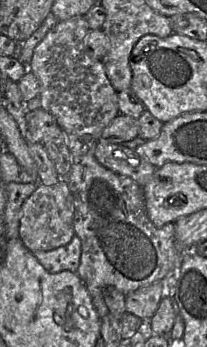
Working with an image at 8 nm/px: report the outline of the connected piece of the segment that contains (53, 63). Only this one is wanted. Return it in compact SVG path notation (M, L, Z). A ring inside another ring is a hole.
M75 16L65 21L59 21L53 26L43 38L43 40L36 46L31 60L31 72L37 77L40 83L40 101L41 109L51 114L57 121L60 128L64 131L69 151L72 157L71 170L66 178L63 178L72 194L74 201L74 231L77 237L81 240L82 251L80 265L77 270L77 275L81 278L89 291L92 298L103 296L103 288L106 286L114 286L124 295L129 294L141 287L150 285L158 281L170 281L173 273L179 272L183 254L181 253L175 243L174 223L168 223L162 228L154 226L148 217L145 198L142 187L129 177L121 176L106 167L102 166L95 158L94 152L97 143L100 140L102 131L120 114L118 107L118 92L113 88L107 74L105 67L101 61L91 59L85 52L85 38L88 34L89 28L84 16Z

